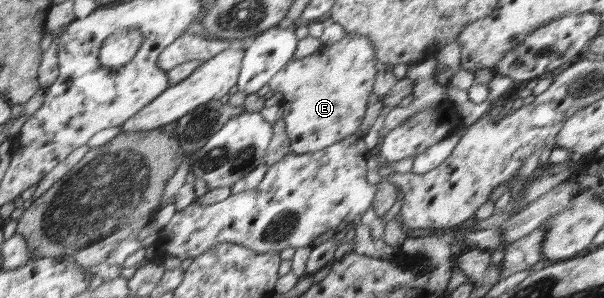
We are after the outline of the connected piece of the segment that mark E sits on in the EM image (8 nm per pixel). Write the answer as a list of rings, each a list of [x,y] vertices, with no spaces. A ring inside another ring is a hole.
[[[350,34],[332,46],[322,46],[311,56],[289,62],[278,71],[267,85],[272,91],[284,97],[281,106],[284,108],[281,119],[286,124],[286,132],[290,139],[289,148],[293,154],[322,151],[347,136],[354,135],[356,128],[362,124],[368,98],[374,92],[375,79],[378,72],[376,64],[378,50],[371,44],[370,37],[362,34]]]

